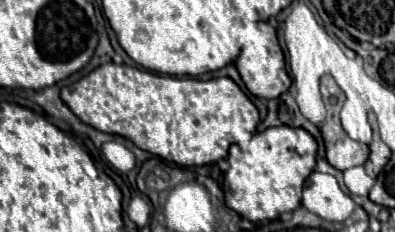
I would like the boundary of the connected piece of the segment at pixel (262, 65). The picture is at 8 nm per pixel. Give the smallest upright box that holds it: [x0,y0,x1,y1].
[234,22,290,98]

